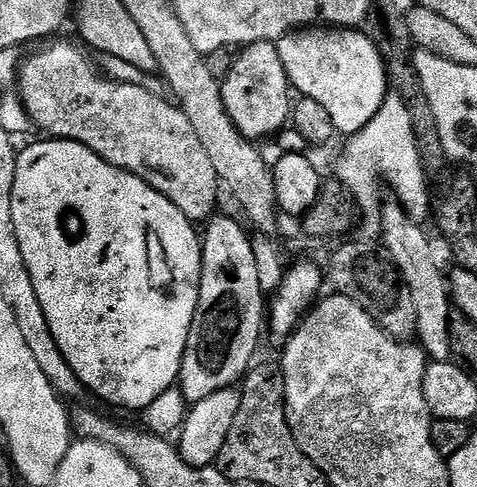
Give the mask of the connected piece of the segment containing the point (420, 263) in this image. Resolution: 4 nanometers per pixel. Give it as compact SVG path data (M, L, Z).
M398 202L386 204L380 214L380 240L386 243L384 251L390 261L398 268L402 280L412 294L412 306L416 308L417 343L427 357L434 362L446 362L451 359L450 322L452 319L452 297L447 277L442 276L442 268L434 257L434 248L426 237L426 232L405 212Z

